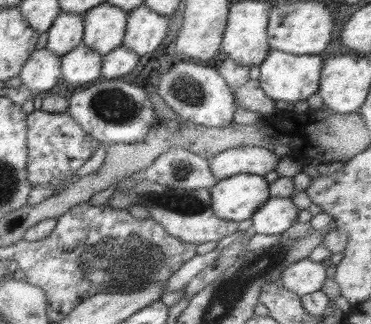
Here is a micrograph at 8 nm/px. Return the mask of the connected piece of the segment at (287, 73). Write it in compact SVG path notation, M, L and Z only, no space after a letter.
M271 49L269 54L262 60L260 68L260 85L269 98L285 100L296 103L298 100L308 99L319 90L320 74L323 68L323 56L317 55L294 55L290 52Z

